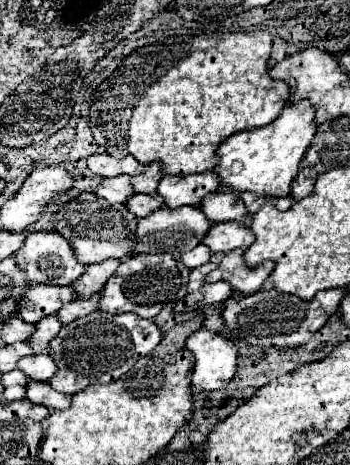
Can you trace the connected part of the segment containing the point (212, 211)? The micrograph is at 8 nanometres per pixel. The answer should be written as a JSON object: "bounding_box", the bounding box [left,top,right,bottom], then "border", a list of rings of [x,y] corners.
{"bounding_box":[200,191,248,221],"border":[[[224,191],[224,193],[208,193],[202,203],[200,203],[202,213],[206,215],[208,221],[244,221],[248,211],[242,205],[240,197]]]}

